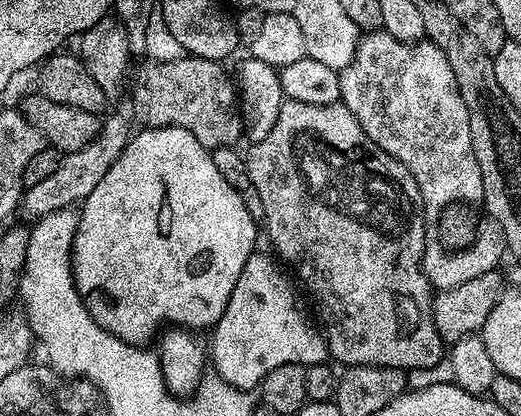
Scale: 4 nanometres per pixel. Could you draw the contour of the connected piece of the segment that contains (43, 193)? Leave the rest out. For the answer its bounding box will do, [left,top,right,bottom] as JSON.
[19,112,131,218]

